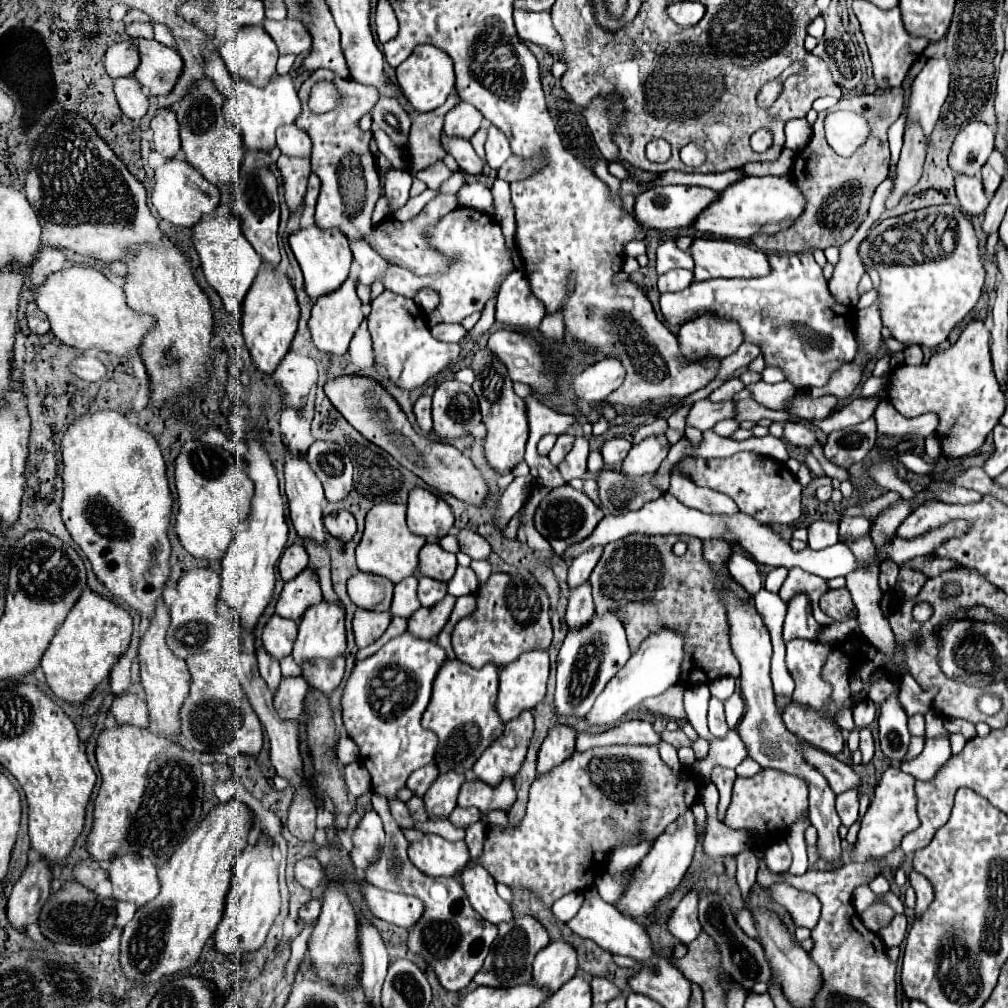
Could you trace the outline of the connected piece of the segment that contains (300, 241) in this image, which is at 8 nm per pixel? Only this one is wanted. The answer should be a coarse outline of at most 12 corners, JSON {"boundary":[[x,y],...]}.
{"boundary":[[339,230],[291,234],[305,292],[317,300],[347,280],[353,262]]}

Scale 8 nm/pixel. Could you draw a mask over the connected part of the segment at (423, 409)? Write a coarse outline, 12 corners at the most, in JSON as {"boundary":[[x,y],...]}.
{"boundary":[[431,396],[413,404],[413,414],[423,432],[431,432]]}

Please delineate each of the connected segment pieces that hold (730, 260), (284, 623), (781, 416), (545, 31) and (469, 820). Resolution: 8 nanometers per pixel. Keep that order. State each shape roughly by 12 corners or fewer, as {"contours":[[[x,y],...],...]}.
{"contours":[[[697,238],[695,280],[755,278],[767,254],[733,240]],[[273,614],[263,646],[275,658],[291,654],[297,622]],[[751,400],[737,402],[737,420],[771,418],[801,423],[815,433],[822,446],[827,435],[803,418],[765,410]],[[515,10],[521,40],[561,52],[549,12]],[[455,808],[449,816],[453,826],[469,828],[481,818],[479,810]]]}

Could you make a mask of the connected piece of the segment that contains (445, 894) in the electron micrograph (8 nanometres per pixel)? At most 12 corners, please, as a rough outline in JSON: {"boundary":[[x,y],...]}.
{"boundary":[[387,800],[371,886],[417,896],[423,918],[409,950],[441,986],[469,986],[497,936],[453,878],[429,878],[407,858]]}

